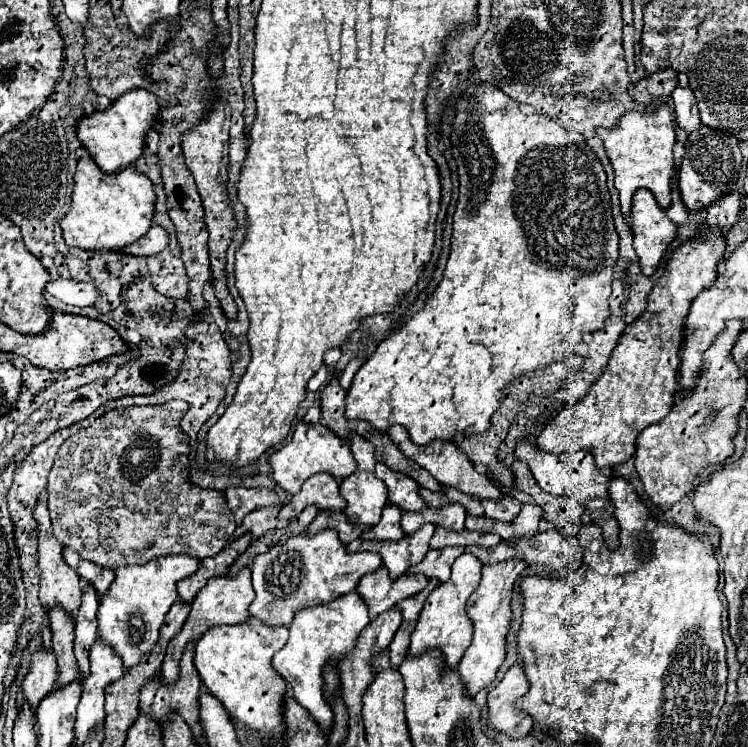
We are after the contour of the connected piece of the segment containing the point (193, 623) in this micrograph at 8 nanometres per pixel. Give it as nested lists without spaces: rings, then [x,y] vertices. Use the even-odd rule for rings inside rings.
[[[245,567],[243,571],[239,571],[235,577],[229,575],[219,575],[211,581],[207,581],[207,585],[195,595],[193,603],[191,603],[191,613],[183,625],[183,629],[169,641],[167,645],[167,653],[163,659],[163,679],[165,681],[175,681],[175,677],[179,677],[179,659],[183,655],[183,649],[187,645],[187,641],[197,641],[209,627],[213,625],[237,625],[237,623],[245,623],[249,617],[249,605],[255,599],[253,587],[251,587],[251,569]]]

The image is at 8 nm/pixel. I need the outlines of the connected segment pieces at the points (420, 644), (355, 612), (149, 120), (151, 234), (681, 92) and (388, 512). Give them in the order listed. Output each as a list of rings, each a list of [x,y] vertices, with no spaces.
[[[463,553],[461,557],[457,557],[457,561],[453,563],[453,573],[451,579],[441,583],[439,587],[435,587],[435,591],[427,597],[423,609],[421,609],[421,617],[419,623],[411,635],[411,645],[409,645],[409,653],[411,655],[421,655],[427,649],[441,649],[445,655],[445,661],[449,667],[459,665],[465,647],[471,645],[471,633],[473,633],[473,625],[471,619],[467,617],[465,611],[465,603],[469,599],[469,595],[473,593],[473,589],[479,587],[481,581],[481,563],[475,555],[471,553]]]
[[[351,591],[343,597],[337,597],[333,603],[307,607],[295,613],[291,625],[289,625],[289,641],[279,649],[273,657],[273,669],[287,681],[287,685],[293,691],[293,697],[309,711],[309,715],[325,729],[329,731],[333,725],[333,709],[323,697],[323,667],[325,663],[337,665],[341,657],[351,653],[355,649],[355,639],[361,633],[361,629],[369,623],[367,605],[359,597],[357,591]]]
[[[135,89],[127,91],[123,97],[117,97],[117,101],[111,103],[111,107],[81,117],[77,121],[77,137],[89,151],[93,161],[105,173],[117,173],[139,159],[139,155],[143,153],[145,135],[147,131],[157,127],[157,117],[159,117],[157,97],[151,91]]]
[[[153,225],[139,241],[135,241],[135,245],[127,245],[127,249],[121,249],[123,253],[129,255],[141,255],[141,257],[149,257],[153,253],[159,253],[167,247],[169,239],[165,229],[161,229],[159,225]]]
[[[677,87],[671,93],[671,99],[673,99],[673,113],[677,125],[687,133],[699,129],[701,121],[699,121],[699,111],[697,111],[697,101],[693,91],[689,87]]]
[[[387,505],[383,509],[381,521],[375,527],[369,527],[363,531],[363,539],[375,539],[375,541],[397,541],[403,537],[403,529],[399,525],[401,521],[401,509],[395,509],[393,505]]]

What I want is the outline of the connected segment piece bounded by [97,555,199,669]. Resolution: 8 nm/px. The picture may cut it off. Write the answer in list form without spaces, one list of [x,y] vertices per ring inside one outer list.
[[[163,555],[151,559],[145,565],[123,565],[115,571],[115,581],[99,599],[97,621],[99,637],[109,643],[123,659],[123,667],[129,669],[141,661],[145,653],[159,639],[159,627],[171,605],[177,601],[177,581],[189,577],[199,567],[195,557],[187,555]]]

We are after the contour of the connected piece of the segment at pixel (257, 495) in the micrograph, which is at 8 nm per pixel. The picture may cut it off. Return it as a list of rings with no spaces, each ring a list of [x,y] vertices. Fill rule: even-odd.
[[[229,487],[225,491],[227,503],[235,515],[235,523],[241,525],[243,517],[259,507],[275,505],[279,501],[277,493],[273,489],[247,489],[247,487]]]

